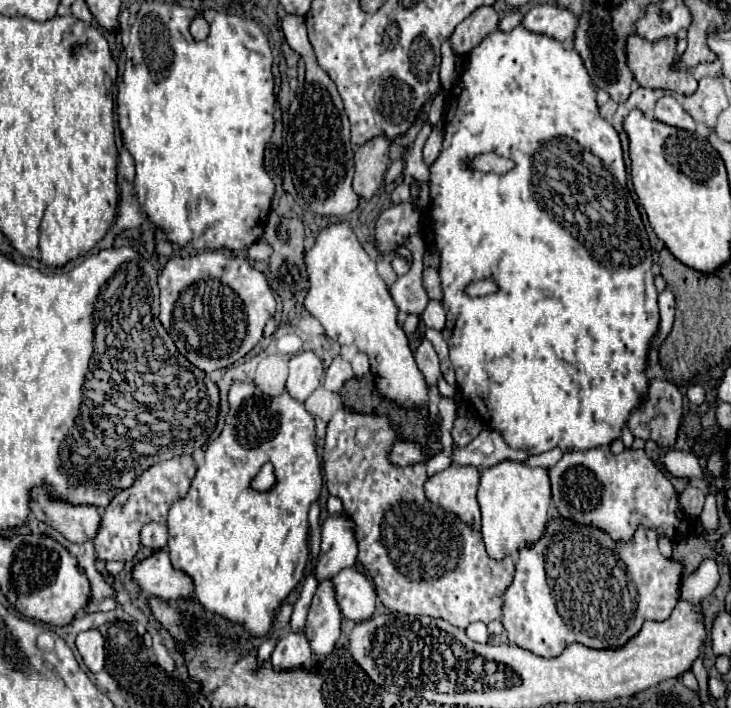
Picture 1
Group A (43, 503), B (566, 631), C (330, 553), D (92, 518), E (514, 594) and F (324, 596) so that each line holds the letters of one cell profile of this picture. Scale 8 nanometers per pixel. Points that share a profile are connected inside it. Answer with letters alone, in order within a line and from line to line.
A D
B E
C
F

